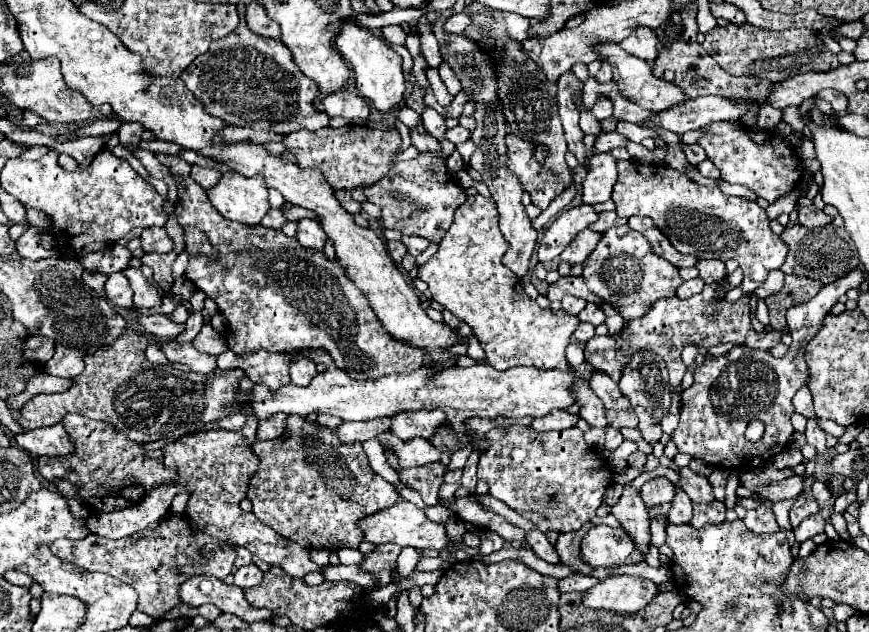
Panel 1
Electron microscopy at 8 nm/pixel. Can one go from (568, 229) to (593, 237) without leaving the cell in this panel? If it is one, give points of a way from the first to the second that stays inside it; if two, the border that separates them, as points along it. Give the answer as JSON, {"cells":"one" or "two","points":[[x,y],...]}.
{"cells":"two","points":[[559,257],[561,252],[573,241],[573,238],[589,227]]}

